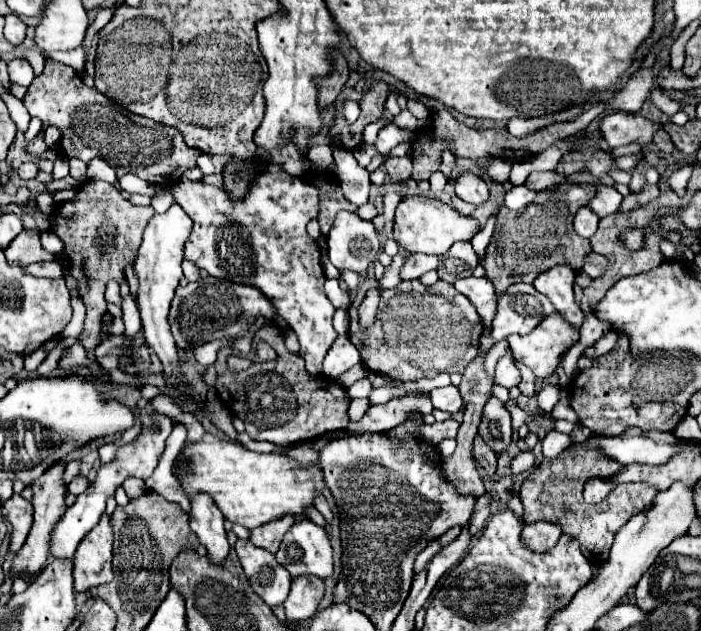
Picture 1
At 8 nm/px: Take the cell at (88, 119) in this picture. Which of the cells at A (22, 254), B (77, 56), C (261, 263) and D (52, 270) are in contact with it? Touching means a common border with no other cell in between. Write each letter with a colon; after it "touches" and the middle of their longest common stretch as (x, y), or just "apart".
A: apart
B: touches (66, 64)
C: touches (176, 183)
D: apart

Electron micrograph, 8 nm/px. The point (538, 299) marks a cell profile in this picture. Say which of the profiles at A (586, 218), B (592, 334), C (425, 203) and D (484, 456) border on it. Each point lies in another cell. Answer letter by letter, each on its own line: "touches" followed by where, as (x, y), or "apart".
A: apart
B: apart
C: apart
D: apart

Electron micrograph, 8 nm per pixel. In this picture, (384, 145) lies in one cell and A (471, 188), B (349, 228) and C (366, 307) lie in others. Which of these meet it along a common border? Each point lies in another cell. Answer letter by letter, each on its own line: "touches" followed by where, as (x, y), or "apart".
A: apart
B: apart
C: apart

